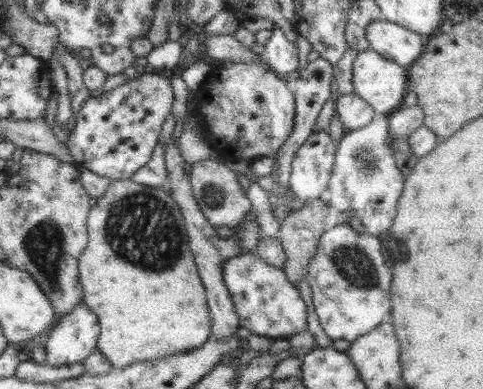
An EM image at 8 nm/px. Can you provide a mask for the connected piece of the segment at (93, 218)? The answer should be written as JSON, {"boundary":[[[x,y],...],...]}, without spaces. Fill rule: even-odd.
{"boundary":[[[111,179],[110,187],[104,192],[98,203],[91,207],[87,217],[88,241],[87,247],[79,257],[78,271],[80,285],[83,289],[82,301],[97,315],[100,333],[97,339],[97,349],[114,368],[123,368],[136,362],[152,361],[167,355],[192,350],[204,345],[211,334],[211,313],[207,304],[204,284],[197,272],[194,256],[188,249],[189,239],[179,205],[174,201],[168,190],[161,187],[145,186],[128,179]]]}

